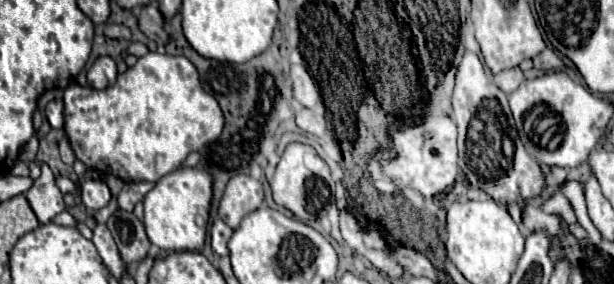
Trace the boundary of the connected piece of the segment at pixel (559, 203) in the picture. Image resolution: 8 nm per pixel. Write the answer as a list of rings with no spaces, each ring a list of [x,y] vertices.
[[[554,192],[548,200],[544,200],[542,202],[542,206],[540,206],[544,212],[548,212],[548,214],[562,214],[562,218],[568,222],[568,226],[570,226],[570,230],[572,230],[572,234],[576,236],[576,238],[580,238],[584,244],[590,244],[590,240],[588,240],[588,234],[584,232],[584,228],[578,224],[578,220],[576,220],[576,216],[574,216],[574,212],[572,212],[572,208],[570,208],[570,202],[568,202],[568,198],[564,196],[564,194],[560,194],[560,192]]]

